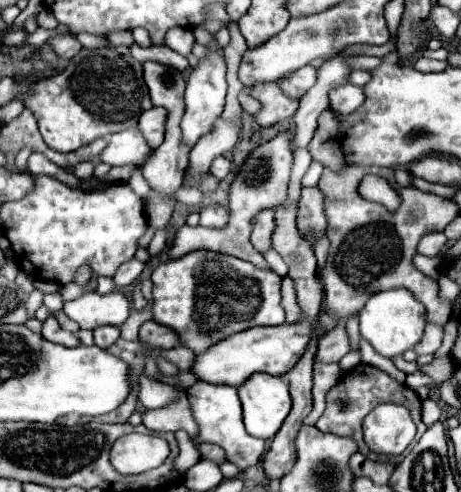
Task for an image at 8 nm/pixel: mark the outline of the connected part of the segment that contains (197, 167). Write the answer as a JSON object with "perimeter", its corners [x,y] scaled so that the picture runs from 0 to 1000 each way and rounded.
{"perimeter":[[[473,242],[469,262],[438,278],[438,287],[412,307],[412,360],[421,372],[434,368],[438,352],[451,348],[456,331],[464,319],[473,315],[490,315],[503,307],[503,299],[512,295],[516,274],[512,274],[512,258],[490,250],[486,242]]]}

